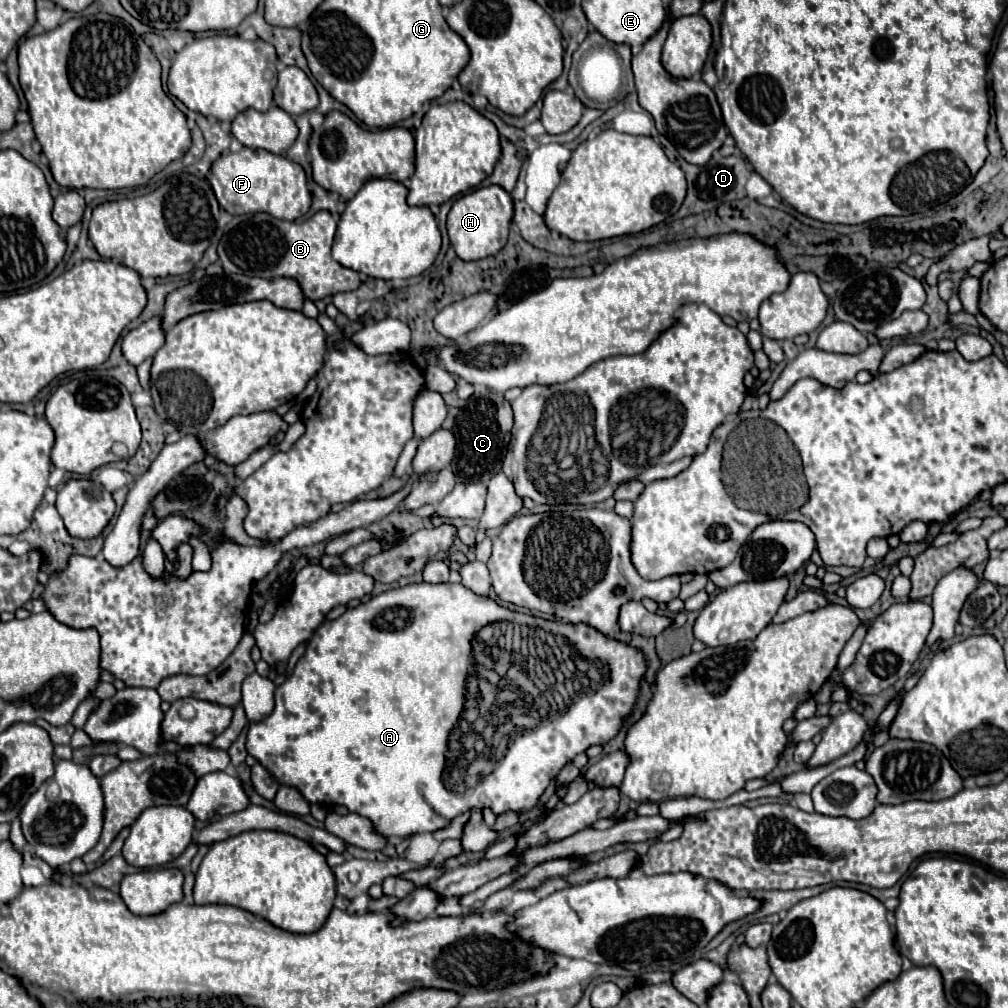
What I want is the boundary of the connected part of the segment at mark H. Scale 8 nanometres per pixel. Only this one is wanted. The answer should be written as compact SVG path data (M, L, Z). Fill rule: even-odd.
M496 185L474 189L468 195L456 199L448 213L448 223L446 223L450 243L456 255L462 261L478 261L496 255L506 245L512 215L514 215L514 203L510 193L506 193L502 187Z

